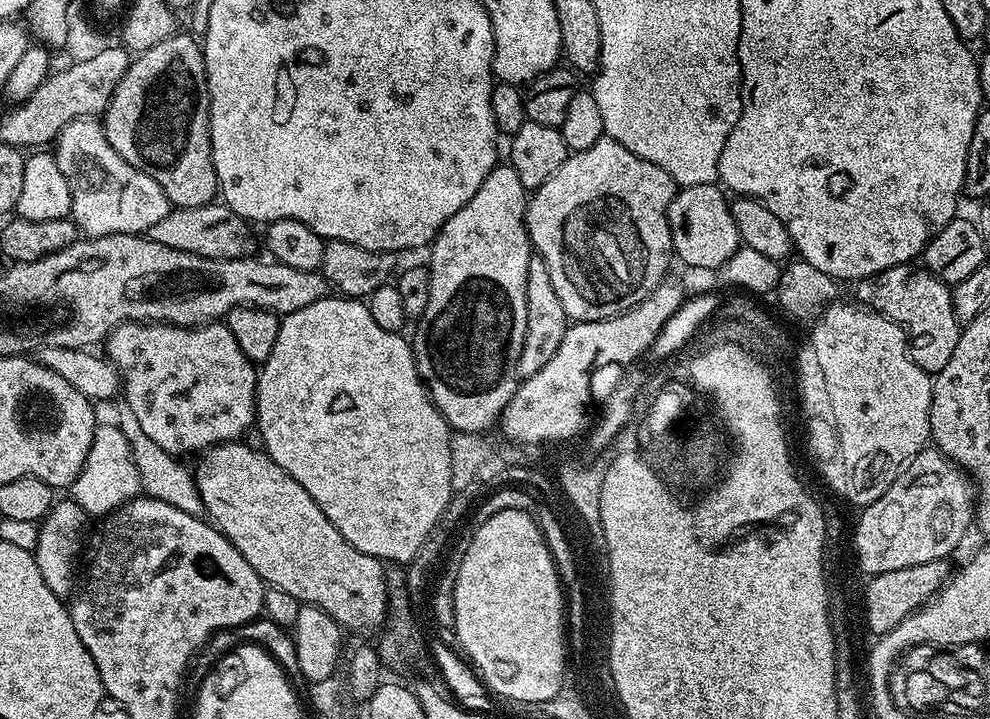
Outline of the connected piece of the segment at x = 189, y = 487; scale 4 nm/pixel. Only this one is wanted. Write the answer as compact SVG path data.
M97 400L93 403L93 412L97 427L113 423L116 428L122 430L126 440L130 442L131 457L138 469L141 491L158 501L165 501L168 505L174 506L178 510L200 516L203 513L204 503L197 492L197 486L193 473L181 465L183 464L177 457L162 450L156 442L151 441L142 426L139 425L138 418L135 417L133 410L123 400Z

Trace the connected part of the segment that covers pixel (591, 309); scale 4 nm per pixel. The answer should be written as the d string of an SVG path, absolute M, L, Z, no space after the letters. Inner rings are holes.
M604 135L601 140L594 142L590 150L582 150L569 154L566 162L542 182L528 197L528 208L524 211L524 225L528 227L528 239L532 241L535 255L546 262L546 270L550 270L550 278L554 282L554 290L562 301L562 310L566 310L569 321L579 322L582 320L605 320L611 316L617 316L620 312L625 312L627 308L633 308L638 302L642 302L652 291L659 286L669 275L668 263L673 263L674 253L672 251L672 239L670 238L670 226L668 225L668 207L676 196L678 185L676 179L662 166L654 166L654 162L646 162L646 158L638 158L626 146L611 140Z

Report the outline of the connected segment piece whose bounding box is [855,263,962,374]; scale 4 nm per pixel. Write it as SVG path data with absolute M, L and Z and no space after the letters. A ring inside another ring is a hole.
M915 263L899 264L868 276L855 288L855 299L863 307L880 313L904 329L910 341L912 360L923 372L935 374L944 369L946 362L950 362L950 354L954 354L954 346L958 346L962 325L954 314L952 288L943 280Z

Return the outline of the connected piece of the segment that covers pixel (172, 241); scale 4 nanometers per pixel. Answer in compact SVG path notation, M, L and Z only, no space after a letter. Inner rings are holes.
M213 202L194 206L193 208L173 207L154 226L150 226L146 235L161 246L170 246L174 250L186 250L190 254L198 254L202 258L215 260L243 260L251 257L256 248L252 241L249 221L244 220L234 210L230 210L223 202Z

